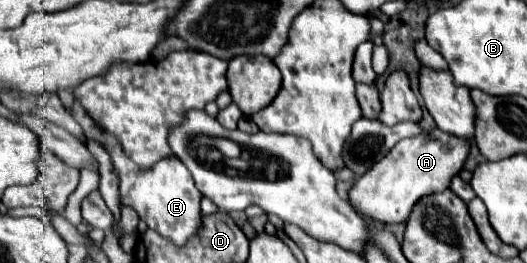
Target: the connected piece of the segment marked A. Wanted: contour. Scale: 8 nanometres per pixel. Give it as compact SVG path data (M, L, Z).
M438 127L422 131L416 137L402 139L394 145L390 155L380 163L374 163L366 175L360 175L350 191L350 203L368 219L378 223L404 223L422 197L446 191L450 179L458 175L468 159L470 141L448 135Z

